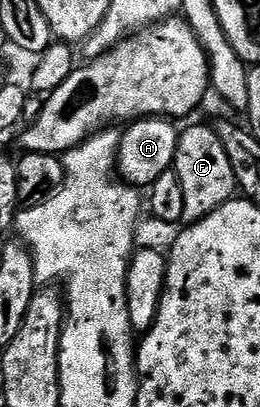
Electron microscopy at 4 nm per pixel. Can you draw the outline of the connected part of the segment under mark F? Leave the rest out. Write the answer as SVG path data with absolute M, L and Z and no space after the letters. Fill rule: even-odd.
M212 124L189 125L180 130L180 135L172 172L179 175L179 183L183 187L181 221L185 225L194 225L199 219L211 215L211 211L223 207L223 203L234 200L238 196L239 188L231 159L227 157L226 148L213 130Z

